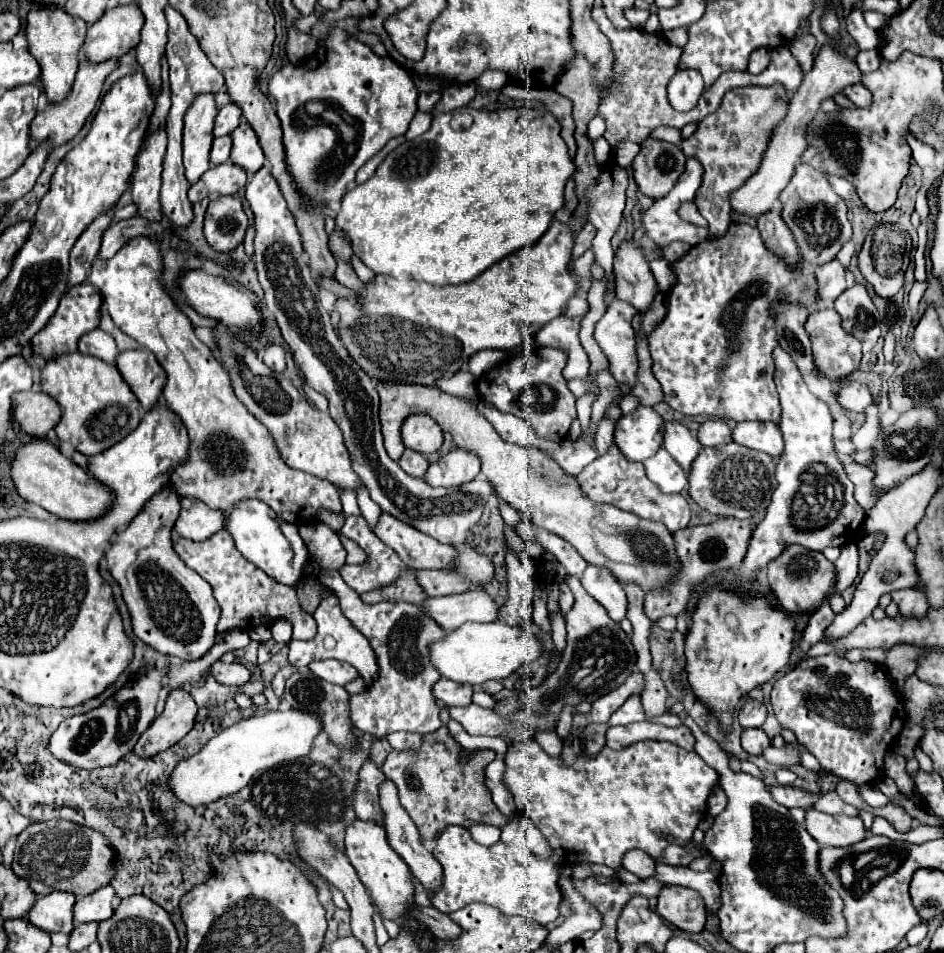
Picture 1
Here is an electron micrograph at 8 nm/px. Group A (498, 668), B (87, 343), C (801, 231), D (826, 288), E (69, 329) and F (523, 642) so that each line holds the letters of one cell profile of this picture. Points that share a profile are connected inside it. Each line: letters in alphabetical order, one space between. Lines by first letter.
A F
B
C
D
E

